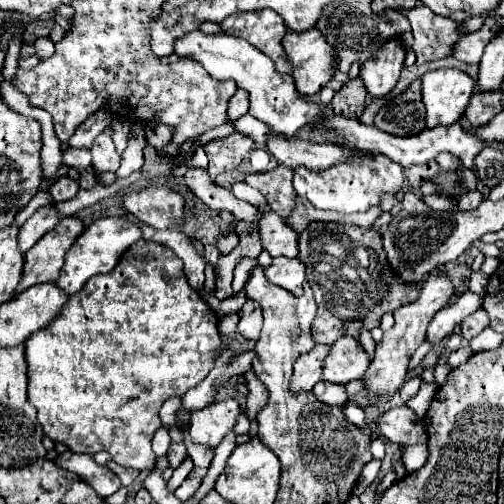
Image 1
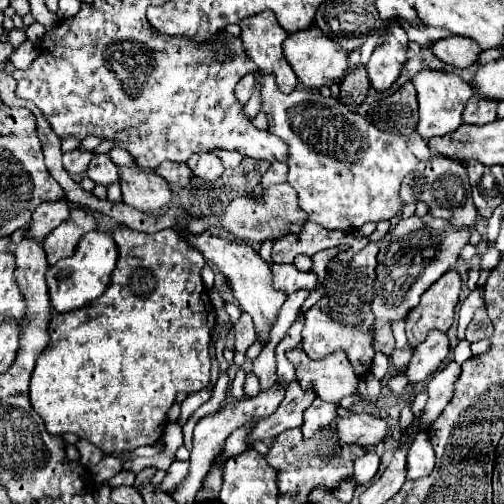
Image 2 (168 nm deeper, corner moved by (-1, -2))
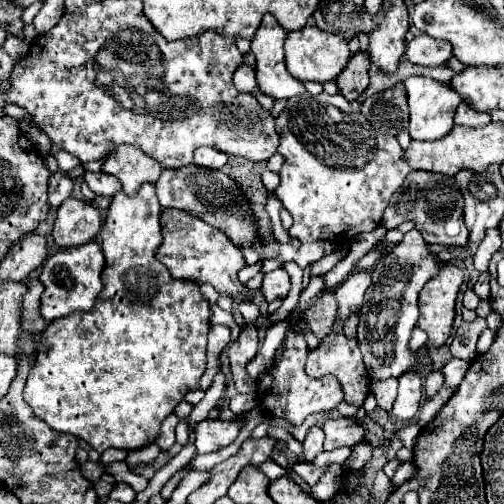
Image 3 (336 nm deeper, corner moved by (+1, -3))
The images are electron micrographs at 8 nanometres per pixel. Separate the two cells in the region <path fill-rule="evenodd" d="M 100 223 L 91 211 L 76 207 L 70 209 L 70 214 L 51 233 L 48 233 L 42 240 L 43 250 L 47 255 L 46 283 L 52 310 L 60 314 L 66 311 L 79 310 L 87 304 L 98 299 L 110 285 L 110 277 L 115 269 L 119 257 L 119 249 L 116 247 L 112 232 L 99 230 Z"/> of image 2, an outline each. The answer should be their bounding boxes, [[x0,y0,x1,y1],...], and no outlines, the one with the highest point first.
[[42,206,99,267],[46,229,119,314]]

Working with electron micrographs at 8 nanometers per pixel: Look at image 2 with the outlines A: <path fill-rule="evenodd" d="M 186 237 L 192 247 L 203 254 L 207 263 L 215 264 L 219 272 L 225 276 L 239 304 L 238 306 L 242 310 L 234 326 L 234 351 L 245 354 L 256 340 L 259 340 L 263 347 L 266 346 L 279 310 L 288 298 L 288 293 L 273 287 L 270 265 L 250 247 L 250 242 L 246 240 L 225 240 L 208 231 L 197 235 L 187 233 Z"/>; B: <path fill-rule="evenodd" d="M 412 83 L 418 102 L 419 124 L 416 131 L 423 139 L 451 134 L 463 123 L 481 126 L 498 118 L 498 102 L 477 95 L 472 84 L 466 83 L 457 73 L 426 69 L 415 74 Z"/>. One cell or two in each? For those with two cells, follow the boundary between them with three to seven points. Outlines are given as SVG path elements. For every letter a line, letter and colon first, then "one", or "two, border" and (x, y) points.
A: two, border (242, 312), (244, 311), (251, 318), (257, 339)
B: two, border (476, 94), (468, 99), (463, 108), (461, 116), (463, 122)

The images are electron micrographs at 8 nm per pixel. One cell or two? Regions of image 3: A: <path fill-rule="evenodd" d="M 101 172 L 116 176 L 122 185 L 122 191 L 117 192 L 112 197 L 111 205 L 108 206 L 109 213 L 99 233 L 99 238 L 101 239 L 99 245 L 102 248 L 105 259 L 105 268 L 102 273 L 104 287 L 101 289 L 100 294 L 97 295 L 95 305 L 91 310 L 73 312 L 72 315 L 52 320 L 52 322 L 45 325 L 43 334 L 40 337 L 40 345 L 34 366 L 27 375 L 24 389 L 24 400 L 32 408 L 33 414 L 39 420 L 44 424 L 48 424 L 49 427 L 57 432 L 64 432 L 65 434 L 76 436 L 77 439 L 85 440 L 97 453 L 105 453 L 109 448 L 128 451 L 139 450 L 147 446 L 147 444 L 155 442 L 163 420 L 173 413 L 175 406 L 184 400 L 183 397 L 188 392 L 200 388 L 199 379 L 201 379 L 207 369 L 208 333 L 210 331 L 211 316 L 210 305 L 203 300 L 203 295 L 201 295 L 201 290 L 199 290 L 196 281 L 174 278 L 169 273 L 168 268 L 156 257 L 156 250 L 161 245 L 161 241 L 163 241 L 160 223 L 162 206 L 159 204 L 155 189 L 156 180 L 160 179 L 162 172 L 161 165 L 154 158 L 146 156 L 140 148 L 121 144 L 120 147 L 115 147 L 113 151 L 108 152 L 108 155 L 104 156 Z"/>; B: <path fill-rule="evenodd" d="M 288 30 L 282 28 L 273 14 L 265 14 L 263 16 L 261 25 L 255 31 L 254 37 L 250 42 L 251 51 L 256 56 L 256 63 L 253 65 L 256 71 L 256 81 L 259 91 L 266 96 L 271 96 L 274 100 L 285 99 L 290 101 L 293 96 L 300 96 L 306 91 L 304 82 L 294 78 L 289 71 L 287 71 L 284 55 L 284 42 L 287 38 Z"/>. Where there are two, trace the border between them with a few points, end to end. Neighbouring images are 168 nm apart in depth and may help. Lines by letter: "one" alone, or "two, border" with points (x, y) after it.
A: two, border (154, 183), (145, 182), (134, 194), (126, 194), (122, 191)
B: one

